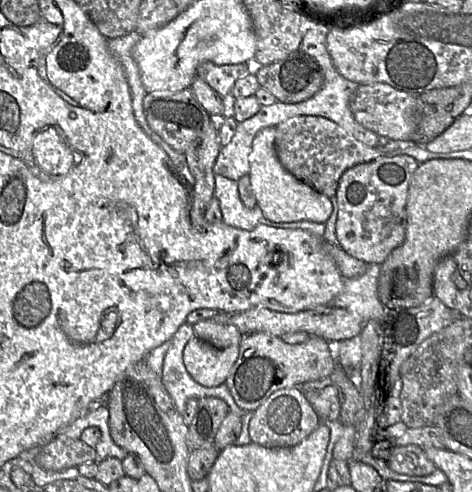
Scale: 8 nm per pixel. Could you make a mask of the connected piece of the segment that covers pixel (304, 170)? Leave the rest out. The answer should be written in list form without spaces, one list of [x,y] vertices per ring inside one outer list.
[[[312,115],[294,116],[278,124],[275,148],[286,170],[328,198],[336,195],[339,180],[346,170],[385,156],[379,149],[356,140],[335,122]]]

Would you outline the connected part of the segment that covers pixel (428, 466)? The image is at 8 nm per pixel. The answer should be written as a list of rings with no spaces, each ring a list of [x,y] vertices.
[[[417,445],[402,446],[390,461],[392,469],[404,475],[428,476],[438,468],[427,458],[424,449]]]

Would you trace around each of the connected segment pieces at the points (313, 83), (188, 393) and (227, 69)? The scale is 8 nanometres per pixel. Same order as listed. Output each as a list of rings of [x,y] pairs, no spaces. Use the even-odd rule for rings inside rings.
[[[298,50],[285,59],[261,67],[256,73],[260,87],[282,103],[303,102],[323,86],[324,76],[318,63]]]
[[[186,322],[183,323],[173,335],[171,339],[171,347],[169,348],[164,358],[162,381],[166,390],[168,391],[174,402],[177,411],[184,416],[186,410],[186,403],[190,398],[200,399],[203,397],[217,397],[223,399],[228,404],[230,411],[242,418],[242,431],[240,433],[240,436],[236,440],[236,444],[237,445],[250,444],[252,440],[249,434],[249,424],[254,415],[254,411],[246,411],[240,408],[235,402],[235,399],[233,398],[229,388],[226,386],[225,383],[215,387],[205,387],[196,382],[187,371],[183,361],[183,353],[186,344],[193,336],[194,336],[193,325],[188,324]]]
[[[203,62],[198,66],[196,75],[225,97],[231,93],[236,80],[248,75],[248,66],[246,63],[217,66],[212,62]]]

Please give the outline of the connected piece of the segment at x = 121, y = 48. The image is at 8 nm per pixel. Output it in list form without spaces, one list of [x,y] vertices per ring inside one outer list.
[[[132,31],[121,37],[107,39],[108,48],[113,57],[121,64],[121,60],[125,65],[127,74],[135,93],[135,111],[136,117],[142,130],[148,135],[153,131],[147,123],[144,109],[143,99],[147,92],[141,82],[139,68],[132,56],[132,50],[141,39],[142,34]]]

